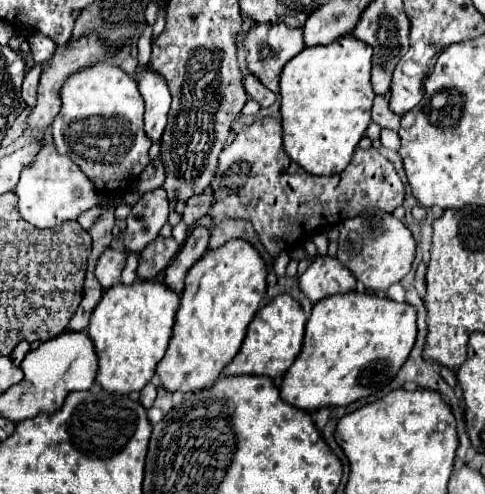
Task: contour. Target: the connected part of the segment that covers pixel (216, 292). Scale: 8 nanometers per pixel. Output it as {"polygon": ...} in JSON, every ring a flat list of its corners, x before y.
{"polygon":[[242,237,230,239,218,249,208,249,200,261,192,265,186,273,186,287,168,351,156,369,160,385,166,391,180,389,188,393,204,389,220,377,222,369,238,353,248,323,266,297,266,275,268,269,258,249]]}

